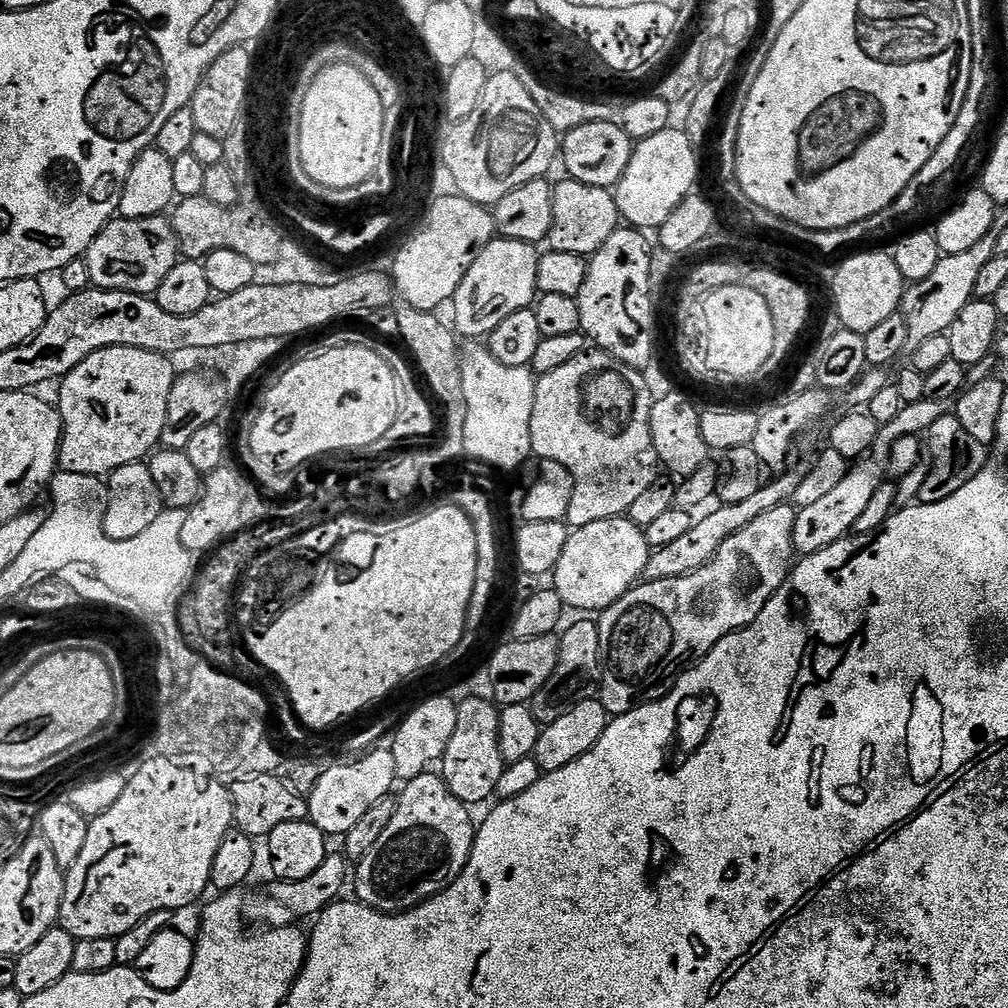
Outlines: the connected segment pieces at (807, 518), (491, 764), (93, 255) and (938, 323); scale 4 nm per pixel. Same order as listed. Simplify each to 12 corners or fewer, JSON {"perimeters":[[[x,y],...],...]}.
{"perimeters":[[[949,401],[905,404],[880,425],[871,452],[797,511],[801,557],[849,535],[889,479],[888,455],[949,415]],[[465,695],[442,775],[463,804],[496,796],[500,708]],[[167,215],[113,218],[92,284],[151,297],[181,259]],[[986,233],[909,283],[900,311],[915,350],[948,331],[998,255]]]}

